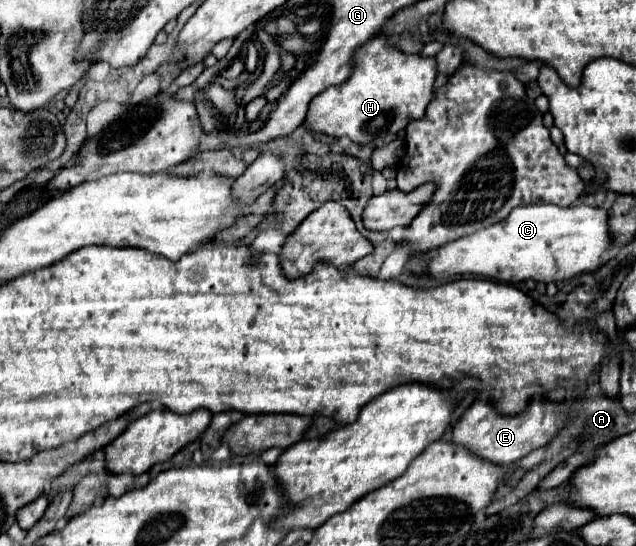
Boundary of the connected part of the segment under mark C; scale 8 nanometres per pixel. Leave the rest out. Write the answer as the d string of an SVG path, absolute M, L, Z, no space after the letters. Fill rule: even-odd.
M519 206L505 220L491 228L463 236L437 250L429 262L433 278L473 276L517 284L523 280L559 282L583 272L597 272L601 258L615 248L609 232L609 214L593 206Z

